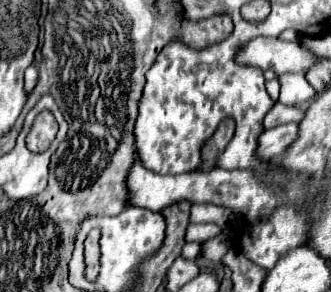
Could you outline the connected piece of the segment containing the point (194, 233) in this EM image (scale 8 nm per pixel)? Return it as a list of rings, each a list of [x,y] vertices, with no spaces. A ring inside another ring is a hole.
[[[190,224],[188,232],[186,232],[186,240],[204,242],[216,234],[220,234],[220,228],[216,224]]]

